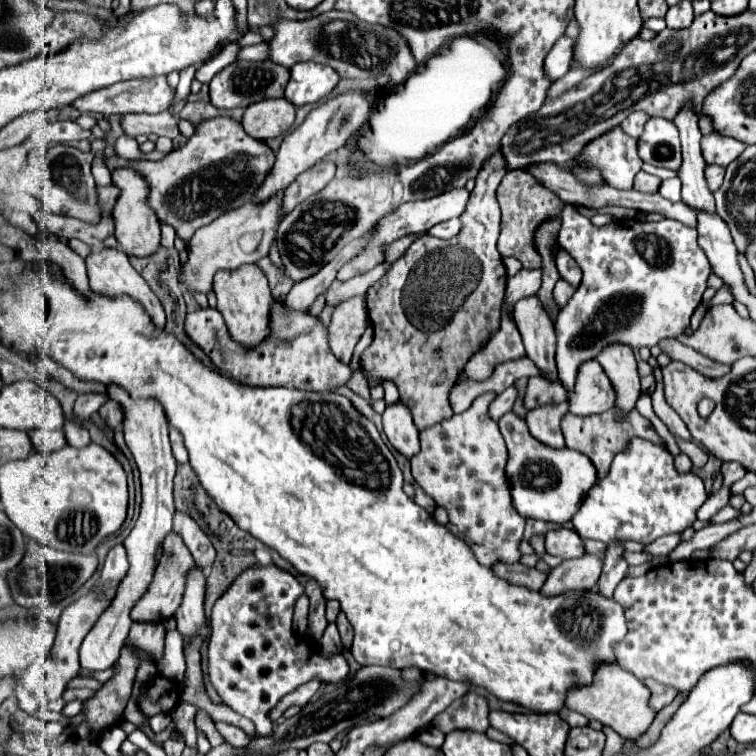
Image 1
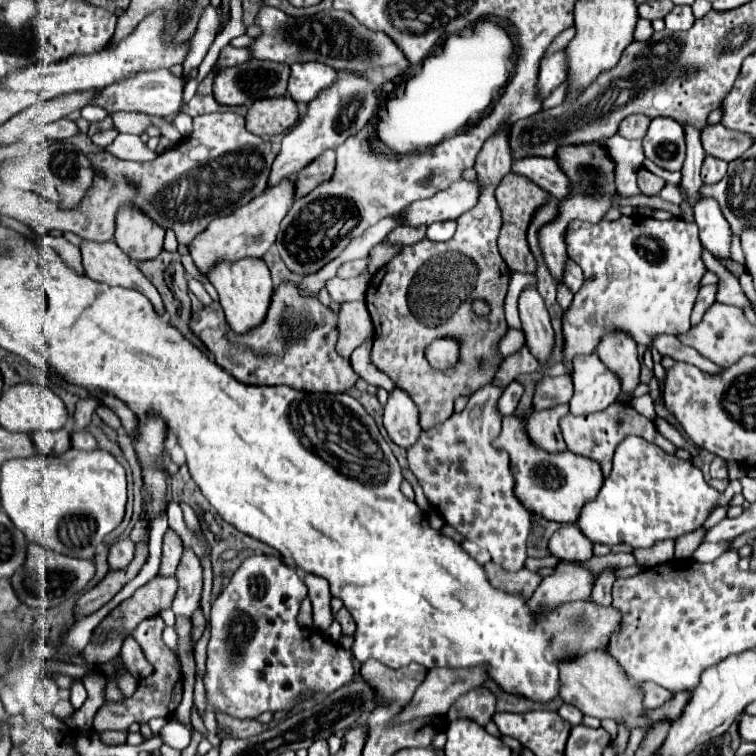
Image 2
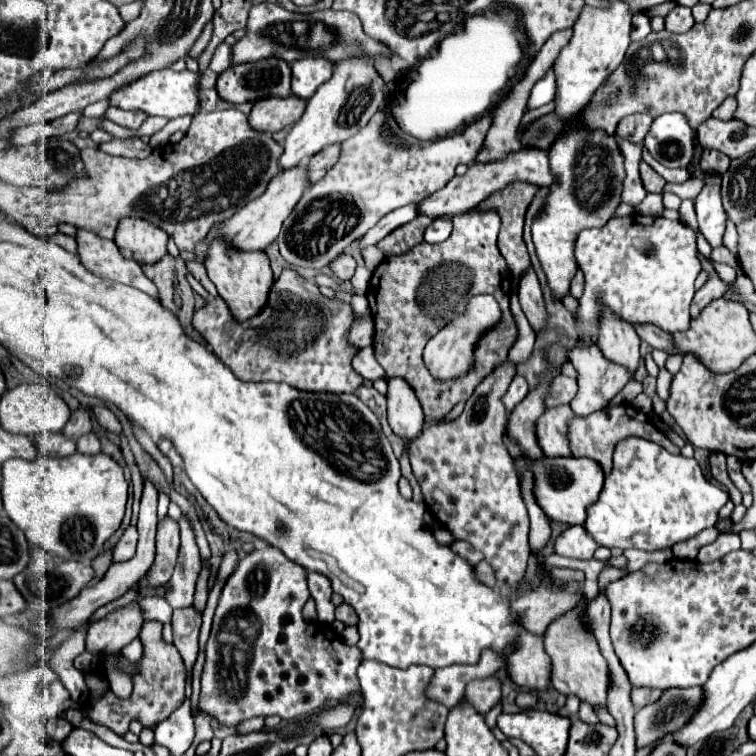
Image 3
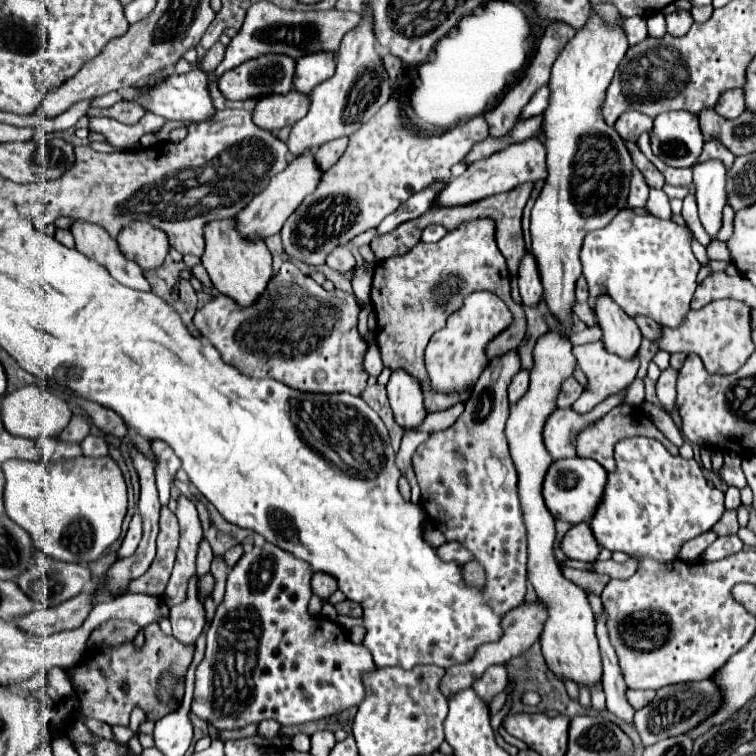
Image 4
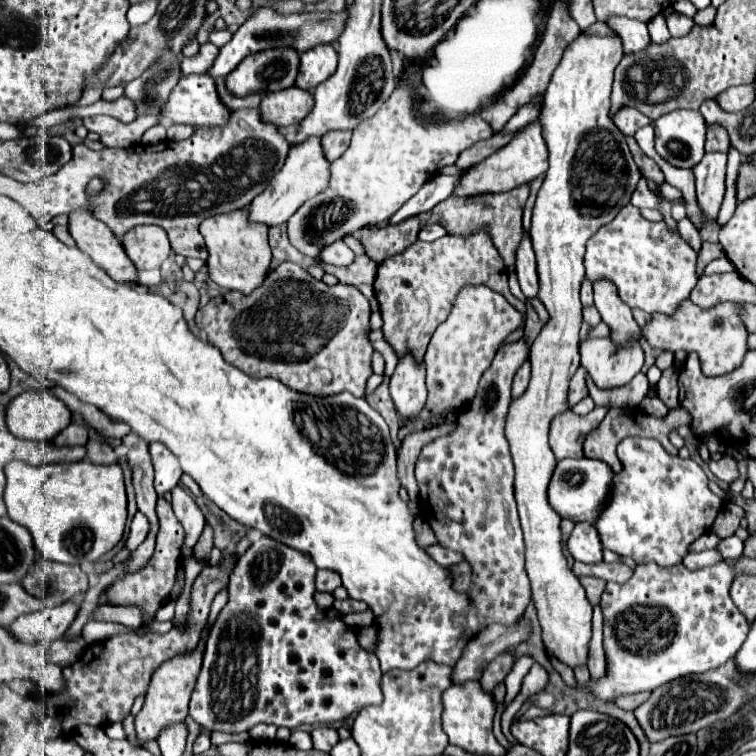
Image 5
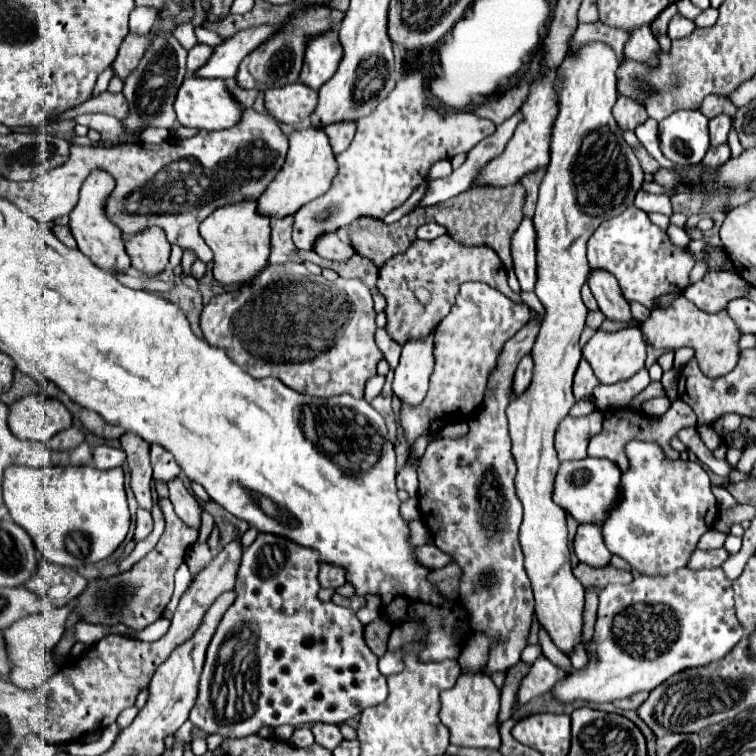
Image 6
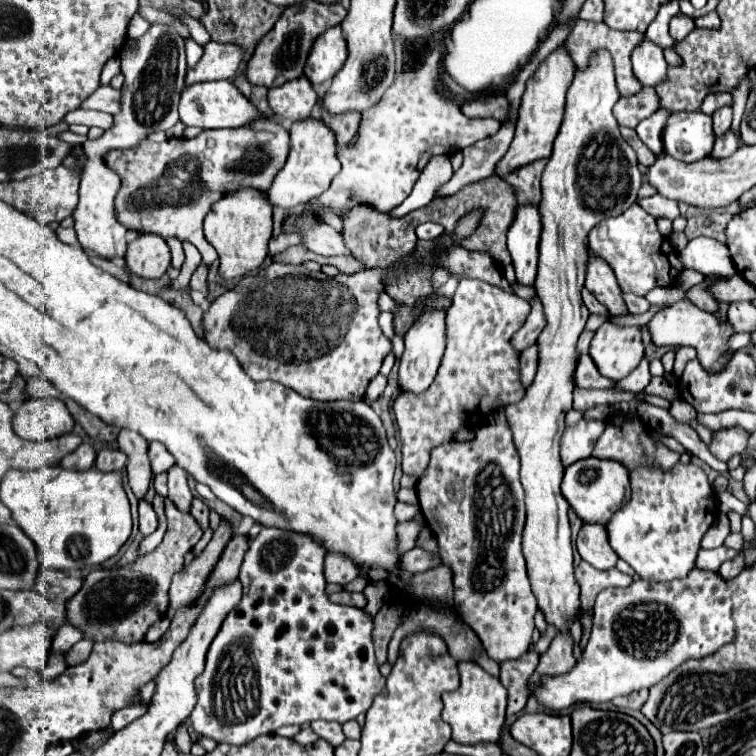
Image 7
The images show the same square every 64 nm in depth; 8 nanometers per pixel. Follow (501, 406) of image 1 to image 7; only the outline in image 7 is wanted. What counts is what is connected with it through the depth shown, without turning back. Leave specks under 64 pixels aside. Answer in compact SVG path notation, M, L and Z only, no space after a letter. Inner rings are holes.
M532 344L520 356L520 378L522 378L524 386L532 384L536 368L538 368L538 344Z

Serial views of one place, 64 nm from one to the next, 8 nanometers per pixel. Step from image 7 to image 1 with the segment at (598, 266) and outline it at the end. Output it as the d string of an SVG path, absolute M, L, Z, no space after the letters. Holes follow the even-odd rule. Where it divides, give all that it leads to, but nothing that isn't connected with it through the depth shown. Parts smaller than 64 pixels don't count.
M612 344L612 348L604 348L596 360L612 380L616 390L616 406L622 412L632 410L640 396L640 376L634 350L626 344Z

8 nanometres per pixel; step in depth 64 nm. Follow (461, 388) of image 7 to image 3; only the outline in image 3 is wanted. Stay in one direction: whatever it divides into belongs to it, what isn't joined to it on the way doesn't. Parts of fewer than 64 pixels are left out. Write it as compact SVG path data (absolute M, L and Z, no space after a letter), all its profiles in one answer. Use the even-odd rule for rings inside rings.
M478 294L468 300L466 310L462 316L456 316L456 320L450 320L424 348L424 364L430 370L430 374L436 380L456 380L460 376L466 376L474 368L474 352L480 338L484 338L484 332L490 332L496 324L502 320L502 310L494 296L490 294Z

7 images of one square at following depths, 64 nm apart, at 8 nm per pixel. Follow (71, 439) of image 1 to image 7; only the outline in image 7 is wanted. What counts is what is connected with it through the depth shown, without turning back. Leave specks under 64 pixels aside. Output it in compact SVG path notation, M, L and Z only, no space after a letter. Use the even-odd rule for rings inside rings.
M100 450L98 452L98 458L96 458L96 468L100 472L122 472L126 468L126 454L120 452L120 450Z

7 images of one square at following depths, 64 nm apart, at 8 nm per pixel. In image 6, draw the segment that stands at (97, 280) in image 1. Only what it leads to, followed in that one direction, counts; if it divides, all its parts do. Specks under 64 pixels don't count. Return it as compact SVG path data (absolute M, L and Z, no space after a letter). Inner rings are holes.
M92 170L82 184L78 206L70 212L70 228L78 242L78 248L96 266L100 266L102 270L108 270L108 272L126 272L130 268L130 258L124 250L124 240L122 240L120 228L116 228L116 224L108 222L108 216L104 214L104 204L108 202L112 188L116 188L116 180L108 172Z

